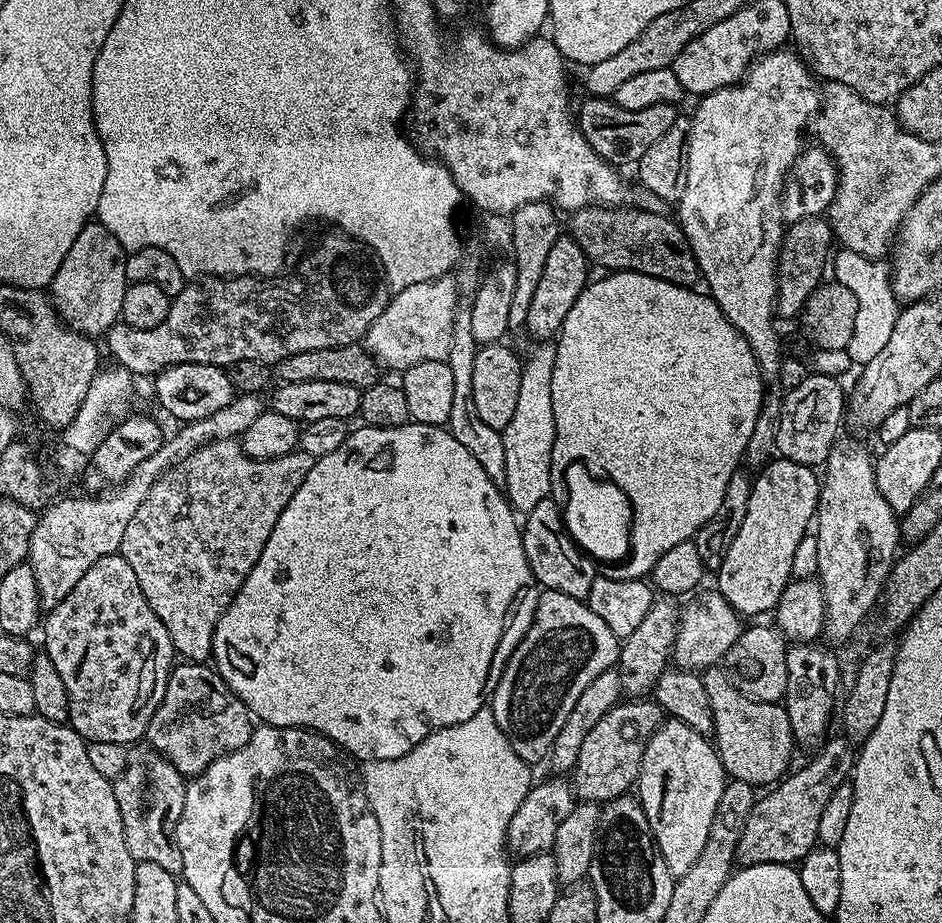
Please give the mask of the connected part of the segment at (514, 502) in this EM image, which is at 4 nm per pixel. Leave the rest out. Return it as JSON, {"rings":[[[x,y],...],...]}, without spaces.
{"rings":[[[540,342],[535,345],[528,360],[522,366],[522,386],[518,386],[518,403],[514,409],[514,418],[502,430],[506,446],[506,482],[502,491],[517,513],[526,514],[538,506],[538,502],[553,495],[550,490],[550,458],[554,450],[554,402],[550,402],[550,378],[554,378],[554,358],[556,345],[552,342]]]}

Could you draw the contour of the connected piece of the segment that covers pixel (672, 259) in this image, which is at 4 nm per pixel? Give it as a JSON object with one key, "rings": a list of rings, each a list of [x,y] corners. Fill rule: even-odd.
{"rings":[[[592,204],[588,208],[579,208],[571,213],[572,229],[570,235],[572,239],[582,246],[586,258],[593,265],[596,264],[600,270],[614,272],[637,272],[646,274],[650,278],[662,278],[671,284],[682,284],[685,286],[695,285],[701,279],[700,268],[696,264],[694,254],[690,250],[690,242],[684,237],[684,232],[680,229],[679,223],[675,219],[671,220],[671,215],[658,212],[648,212],[644,208],[635,206],[617,206],[614,208],[603,208],[600,204]]]}

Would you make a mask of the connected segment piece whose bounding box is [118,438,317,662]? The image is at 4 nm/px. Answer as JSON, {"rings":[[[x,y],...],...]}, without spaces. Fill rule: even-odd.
{"rings":[[[239,439],[212,440],[209,444],[203,444],[198,450],[194,450],[186,458],[182,458],[172,468],[167,468],[161,476],[156,479],[154,486],[150,486],[150,494],[146,494],[146,502],[138,506],[134,518],[130,518],[130,526],[126,526],[126,534],[122,534],[120,551],[118,555],[126,558],[130,566],[134,569],[134,575],[138,578],[138,586],[142,586],[142,594],[146,594],[146,602],[150,602],[150,610],[162,618],[162,626],[166,626],[166,634],[170,634],[175,655],[188,662],[204,662],[212,655],[212,643],[214,642],[214,630],[218,626],[220,616],[230,606],[230,602],[238,594],[242,582],[254,570],[254,562],[262,558],[262,550],[266,546],[266,538],[270,538],[270,530],[274,530],[274,522],[282,518],[282,510],[290,506],[290,498],[302,486],[306,479],[306,474],[314,466],[317,457],[306,454],[299,450],[290,454],[282,454],[282,458],[270,458],[269,460],[255,460],[250,458],[242,450]]]}

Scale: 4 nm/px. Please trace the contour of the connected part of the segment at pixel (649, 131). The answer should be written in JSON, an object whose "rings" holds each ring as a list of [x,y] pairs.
{"rings":[[[588,98],[588,101],[578,108],[578,127],[581,134],[590,142],[590,146],[613,166],[620,164],[635,165],[670,130],[670,126],[678,118],[678,108],[674,104],[659,104],[646,106],[646,110],[622,110],[608,98]]]}

